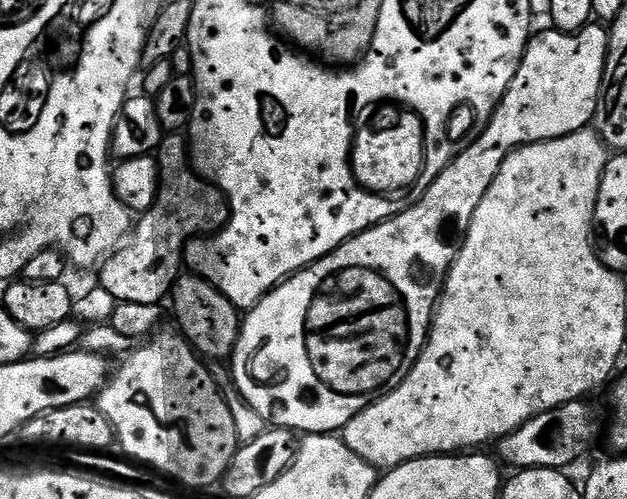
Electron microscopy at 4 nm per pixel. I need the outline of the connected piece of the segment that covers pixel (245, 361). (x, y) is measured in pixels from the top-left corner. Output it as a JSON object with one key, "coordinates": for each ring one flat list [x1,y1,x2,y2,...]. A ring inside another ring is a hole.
{"coordinates":[[590,23,585,28,580,29,576,35,562,33,560,29,555,28,550,28,548,32,541,33,538,37,536,34,530,40,521,60,519,71,515,75,515,79,511,79,511,87,507,87,507,91,501,102,498,103,492,119,482,128,485,130,477,138,474,136,468,142,470,145,462,153,460,150,454,156,453,160,437,176,435,183,431,183,431,187,427,187,425,194,415,204,402,208,389,221,380,221,379,224,373,225,370,229,364,229,362,233,347,239,339,248,331,251,315,264,308,265,307,268,299,270,292,277,285,278,254,309,248,310,244,314,241,334,237,336,231,358,233,382,237,386,241,399,258,412,270,426,296,431,301,435,310,433,336,434,338,431,344,430,345,425,351,423,351,419,355,419,355,415,362,413,378,397,397,389,399,383,403,383,403,379,407,379,411,367,415,367,415,363,425,346,425,341,429,338,429,325,433,322,433,310,436,309,437,300,441,297,441,288,445,285,445,277,449,274,449,269,457,258,457,250,460,249,461,242,469,231,469,224,483,199,483,195,487,195,491,183,495,183,495,175,499,175,499,167,516,149,522,149,525,145,537,145,540,141,566,137,575,131,586,128,596,118,597,102,601,100,601,81,605,77,605,60,609,54,609,34,606,26,601,23]]}

